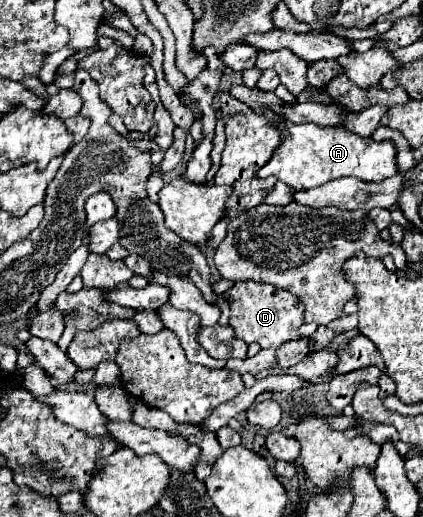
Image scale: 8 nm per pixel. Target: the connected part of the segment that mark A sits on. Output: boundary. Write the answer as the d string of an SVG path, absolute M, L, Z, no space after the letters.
M287 122L287 132L289 136L281 140L271 160L257 172L259 178L275 176L295 190L311 190L341 176L355 176L359 180L379 182L397 174L395 144L391 140L375 142L371 138L351 134L349 130L341 130L339 126L325 128L317 124L293 122Z

